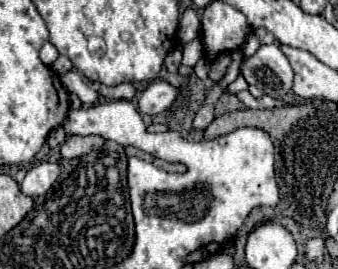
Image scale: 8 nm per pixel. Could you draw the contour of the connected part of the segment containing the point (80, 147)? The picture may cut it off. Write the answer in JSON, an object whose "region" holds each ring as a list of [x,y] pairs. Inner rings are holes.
{"region":[[[70,136],[62,144],[62,158],[80,158],[92,150],[100,150],[104,146],[104,138],[100,136]]]}

